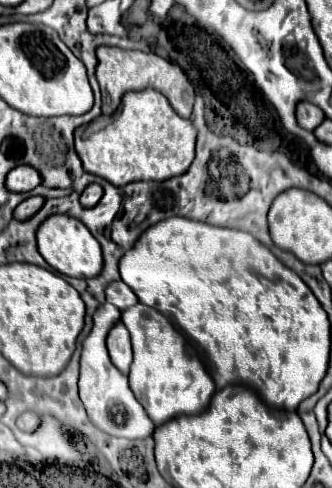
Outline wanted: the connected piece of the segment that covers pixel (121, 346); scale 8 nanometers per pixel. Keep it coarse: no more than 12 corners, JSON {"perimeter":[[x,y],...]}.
{"perimeter":[[122,322],[110,330],[110,360],[122,374],[132,364],[130,334]]}

